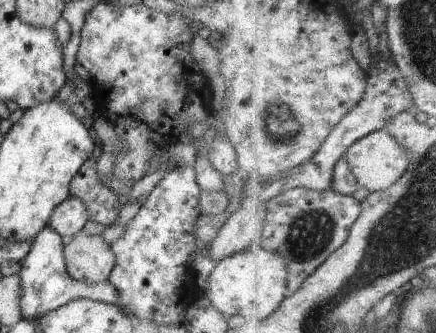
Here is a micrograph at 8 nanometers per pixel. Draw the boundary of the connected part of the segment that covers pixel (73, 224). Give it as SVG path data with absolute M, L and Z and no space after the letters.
M67 198L51 211L46 226L62 238L80 232L85 223L87 223L85 205L81 205L79 199Z

